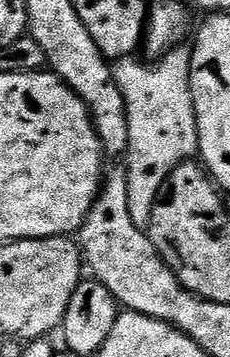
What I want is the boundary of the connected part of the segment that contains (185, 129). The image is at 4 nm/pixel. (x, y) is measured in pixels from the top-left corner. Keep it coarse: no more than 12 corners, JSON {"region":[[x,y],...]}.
{"region":[[191,45],[115,61],[130,218],[199,153]]}

